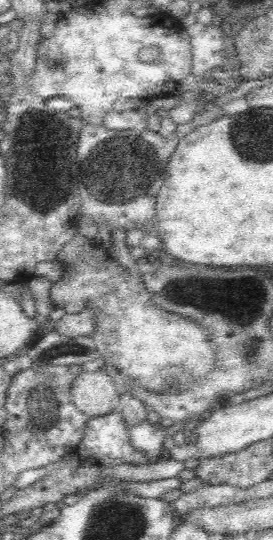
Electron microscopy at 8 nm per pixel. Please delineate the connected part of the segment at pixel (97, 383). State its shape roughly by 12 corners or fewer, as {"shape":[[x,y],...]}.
{"shape":[[81,371],[73,404],[88,418],[118,410],[106,371]]}

